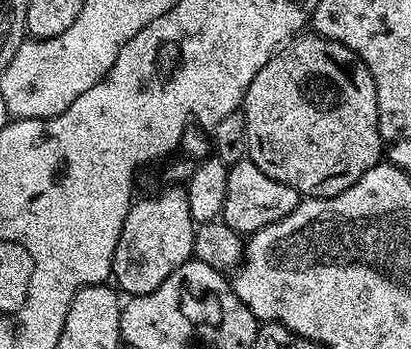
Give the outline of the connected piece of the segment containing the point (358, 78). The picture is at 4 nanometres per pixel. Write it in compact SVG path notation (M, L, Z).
M300 34L287 41L278 52L275 52L257 70L257 78L249 82L249 90L245 94L241 111L245 118L247 127L247 156L260 168L269 178L277 182L285 182L285 186L293 186L293 190L299 192L303 198L326 198L328 196L340 196L349 186L353 186L373 166L377 166L384 159L383 139L379 133L379 115L377 114L377 86L373 86L373 74L369 74L369 66L361 62L361 58L349 46L345 46L336 40L330 40L318 34Z

